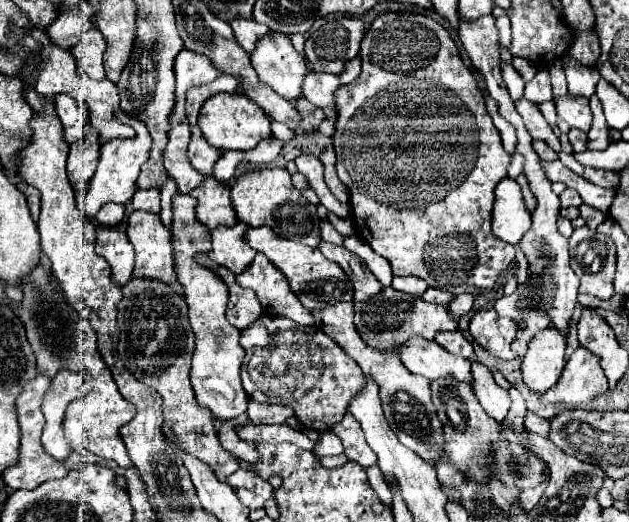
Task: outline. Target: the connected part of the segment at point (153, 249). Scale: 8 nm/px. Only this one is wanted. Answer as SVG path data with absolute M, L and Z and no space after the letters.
M131 212L127 220L127 238L135 248L135 278L157 278L165 284L171 284L173 290L179 294L183 292L183 286L177 282L177 274L173 268L173 244L171 244L171 232L163 226L159 214L147 214L147 212Z

